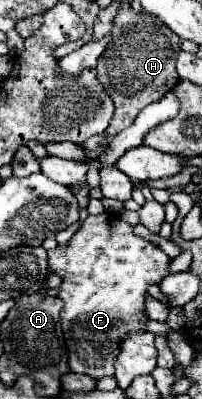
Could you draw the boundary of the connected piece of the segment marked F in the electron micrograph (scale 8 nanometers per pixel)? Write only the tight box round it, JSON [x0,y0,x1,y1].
[49,213,171,379]

